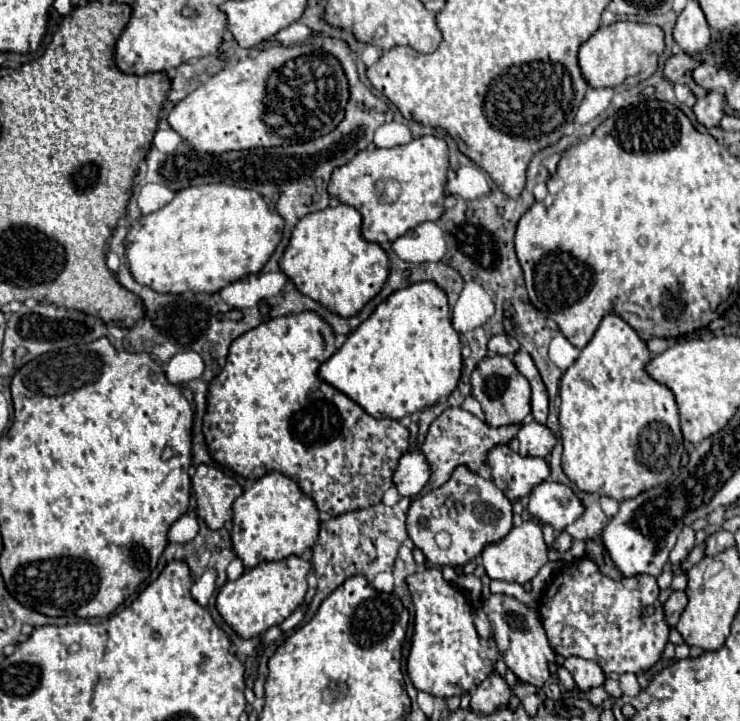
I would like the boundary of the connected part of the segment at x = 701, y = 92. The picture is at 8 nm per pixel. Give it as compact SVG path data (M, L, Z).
M681 53L681 55L673 55L665 61L665 67L663 67L663 75L667 81L671 83L683 83L691 89L691 93L695 97L705 97L707 91L699 85L695 85L695 81L691 81L691 69L695 69L695 61L691 55L687 53Z

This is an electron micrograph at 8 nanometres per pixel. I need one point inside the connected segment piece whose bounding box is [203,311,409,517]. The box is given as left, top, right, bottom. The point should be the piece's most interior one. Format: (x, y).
(267, 410)

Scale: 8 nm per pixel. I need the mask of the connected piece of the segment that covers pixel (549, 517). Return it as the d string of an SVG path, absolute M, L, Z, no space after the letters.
M545 479L543 483L533 487L527 509L533 517L537 517L541 523L551 525L559 533L567 525L571 525L571 521L575 521L579 513L583 513L583 503L575 497L571 487Z

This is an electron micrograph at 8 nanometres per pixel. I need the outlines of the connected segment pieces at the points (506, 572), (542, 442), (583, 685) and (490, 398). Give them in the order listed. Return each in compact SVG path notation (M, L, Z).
M525 521L523 525L511 529L501 541L497 543L489 543L483 547L481 551L481 565L485 567L485 573L491 579L499 579L499 581L513 581L513 583L527 583L531 581L537 571L547 563L547 545L543 541L543 533L541 533L541 525L535 521Z
M535 421L523 423L519 433L519 453L521 455L533 455L533 457L547 457L551 449L555 447L555 435Z
M567 657L563 665L573 675L575 683L581 691L591 689L591 687L599 687L605 681L605 673L593 661L587 661L587 659L581 659L581 657Z
M487 355L481 359L471 373L471 393L481 403L485 421L491 427L501 427L509 423L523 423L531 413L531 387L529 381L517 371L511 357L507 355Z

